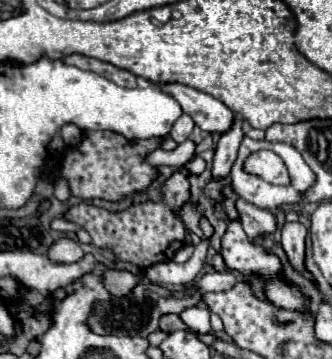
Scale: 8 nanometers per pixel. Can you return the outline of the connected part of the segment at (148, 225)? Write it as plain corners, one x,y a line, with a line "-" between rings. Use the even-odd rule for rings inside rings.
174,172
162,186
162,192
164,192
162,202
136,204
118,214
102,210
102,208
94,208
94,206
82,202
82,204
70,208
70,212
66,214
66,220
72,220
72,222
80,224
84,230
88,230
92,236
92,242
96,246
110,248
110,250
114,250
116,258
120,258
124,262
132,262
144,270
164,258
172,260
176,250
180,250
186,240
186,228
174,216
174,210
178,210
190,196
190,184
188,184
186,176
182,176
180,172

